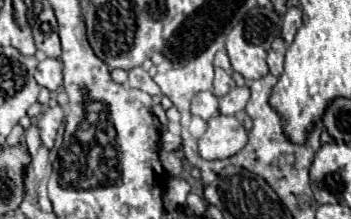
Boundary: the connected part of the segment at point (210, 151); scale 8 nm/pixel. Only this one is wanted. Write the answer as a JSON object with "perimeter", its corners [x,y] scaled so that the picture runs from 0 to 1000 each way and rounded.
{"perimeter":[[[615,521],[593,548],[581,621],[564,639],[564,694],[581,731],[655,721],[695,676],[707,612],[667,530]]]}

